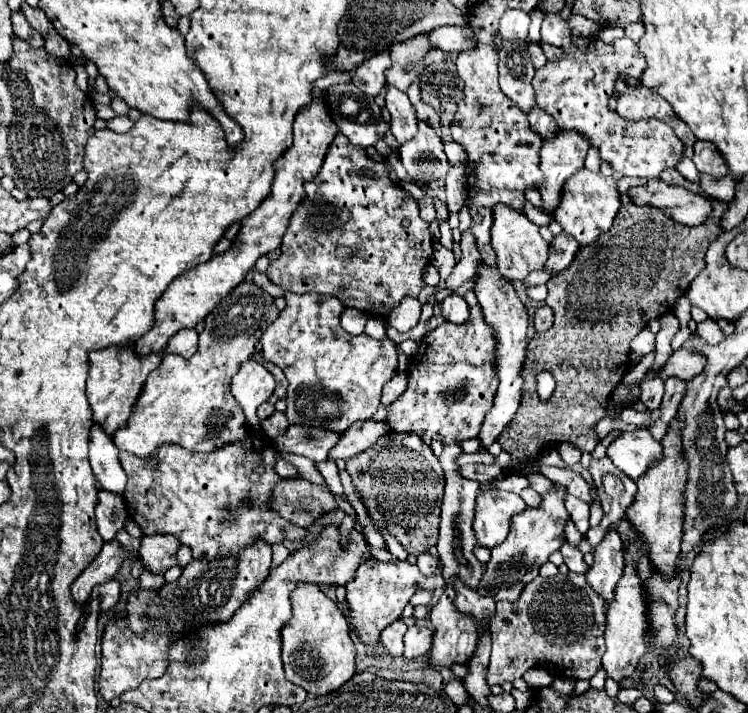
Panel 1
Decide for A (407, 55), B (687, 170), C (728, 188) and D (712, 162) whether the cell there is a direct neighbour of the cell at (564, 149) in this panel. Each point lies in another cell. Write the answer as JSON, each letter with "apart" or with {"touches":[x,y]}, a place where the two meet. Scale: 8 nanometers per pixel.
{"A":"apart","B":"apart","C":"apart","D":"apart"}

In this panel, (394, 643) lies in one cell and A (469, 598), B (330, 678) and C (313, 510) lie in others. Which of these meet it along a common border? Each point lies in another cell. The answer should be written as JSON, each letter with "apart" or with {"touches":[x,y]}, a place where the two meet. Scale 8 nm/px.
{"A":"apart","B":"apart","C":"apart"}

